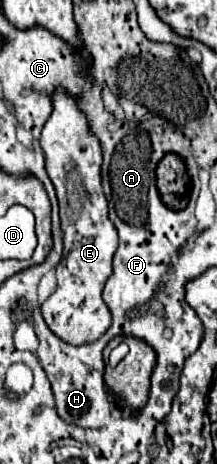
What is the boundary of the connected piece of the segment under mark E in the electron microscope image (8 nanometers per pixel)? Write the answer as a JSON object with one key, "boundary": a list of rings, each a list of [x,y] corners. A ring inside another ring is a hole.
{"boundary":[[[56,89],[54,111],[46,121],[40,147],[46,157],[46,171],[56,187],[60,205],[60,225],[64,233],[64,259],[56,267],[58,287],[42,303],[42,317],[52,333],[70,345],[98,341],[112,325],[110,309],[102,301],[102,287],[112,273],[112,257],[118,247],[118,235],[108,219],[108,201],[102,193],[100,143],[88,133],[88,121],[78,111],[74,99]]]}

